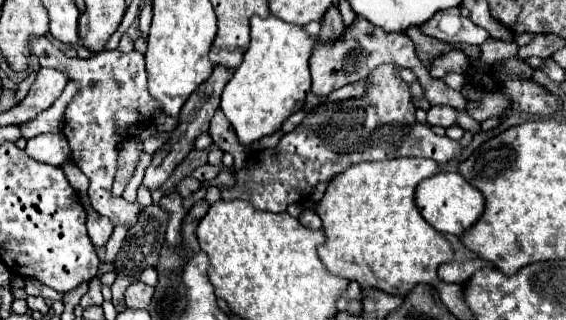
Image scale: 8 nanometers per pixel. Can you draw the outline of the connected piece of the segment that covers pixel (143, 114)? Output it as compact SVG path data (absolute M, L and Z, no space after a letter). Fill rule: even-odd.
M36 37L32 41L32 53L40 59L42 67L58 69L66 75L68 81L78 85L76 95L66 105L64 127L62 133L68 139L72 161L80 167L80 171L88 177L90 189L90 205L104 217L108 217L114 227L136 225L144 207L140 203L128 203L126 199L118 199L112 195L112 183L118 169L118 145L128 139L130 127L150 125L156 113L162 111L162 105L148 91L148 71L144 65L144 55L138 51L122 53L102 51L90 59L68 59L56 49L48 37Z

